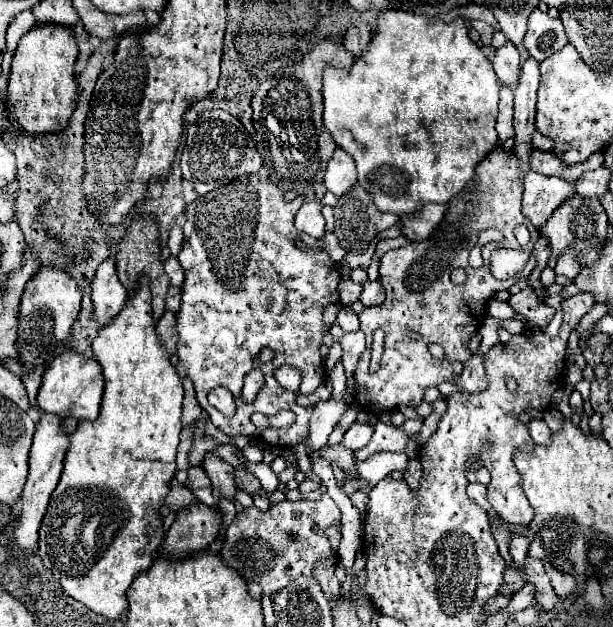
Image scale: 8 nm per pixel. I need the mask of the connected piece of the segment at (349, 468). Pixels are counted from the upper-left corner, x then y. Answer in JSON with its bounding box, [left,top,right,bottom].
[318,444,356,478]

